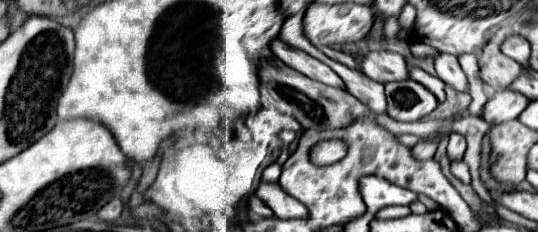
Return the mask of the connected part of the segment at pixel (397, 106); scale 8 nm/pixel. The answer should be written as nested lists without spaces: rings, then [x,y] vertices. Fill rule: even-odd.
[[[406,79],[386,85],[388,115],[396,121],[418,121],[438,105],[436,97],[420,83]]]

